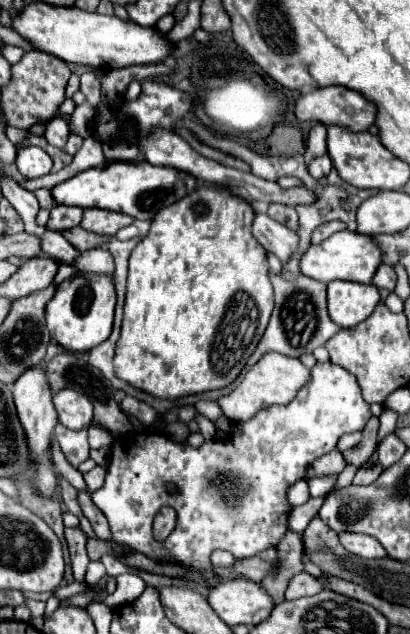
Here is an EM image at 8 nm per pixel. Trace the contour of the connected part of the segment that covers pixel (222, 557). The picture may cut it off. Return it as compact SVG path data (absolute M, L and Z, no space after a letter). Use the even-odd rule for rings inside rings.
M216 550L211 556L211 562L215 565L221 565L223 568L229 568L234 565L235 558L227 551Z

